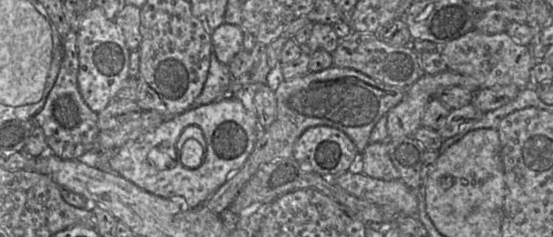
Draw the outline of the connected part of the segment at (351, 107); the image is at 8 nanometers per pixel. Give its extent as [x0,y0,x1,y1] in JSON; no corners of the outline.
[206,66,405,214]

